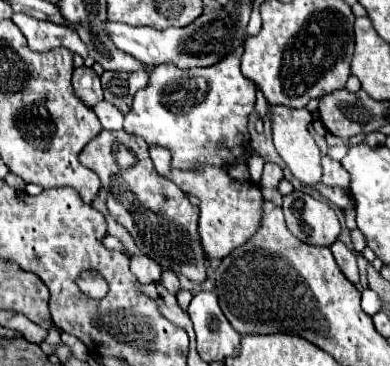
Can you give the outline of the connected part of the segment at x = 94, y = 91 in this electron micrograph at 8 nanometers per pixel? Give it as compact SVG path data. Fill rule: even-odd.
M78 67L72 73L72 87L74 95L88 107L94 107L102 101L102 87L100 77L94 73L92 67Z

